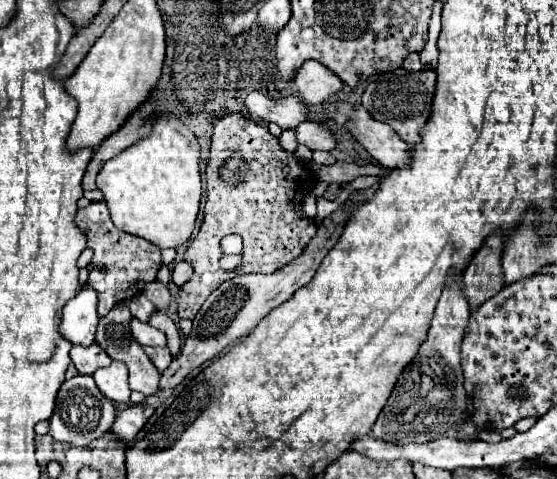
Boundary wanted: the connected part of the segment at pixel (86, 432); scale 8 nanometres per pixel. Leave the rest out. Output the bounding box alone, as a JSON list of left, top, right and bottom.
[49,376,115,446]

